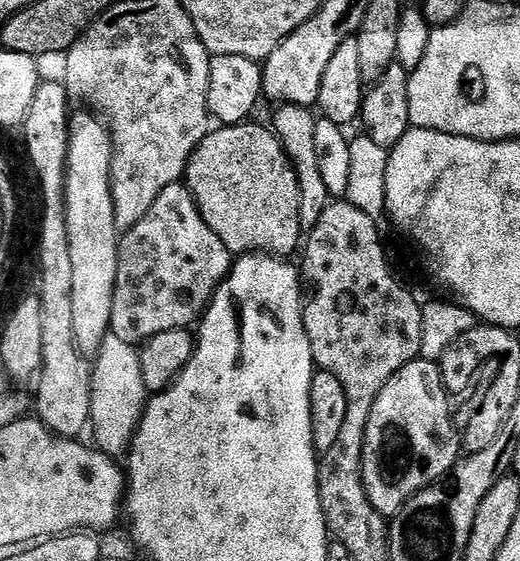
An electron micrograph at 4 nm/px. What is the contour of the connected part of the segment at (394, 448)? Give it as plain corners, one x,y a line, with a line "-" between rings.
419,359
408,363
400,371
396,371
396,375
392,375
392,379
388,379
388,383
384,383
378,390
378,398
370,405
370,414
366,417
366,438
360,442
362,450
362,478
364,479
364,487
368,491
368,499
372,503
372,507
376,507
376,511
381,517
392,519
404,507
404,503
408,503
408,499
412,499
428,486
435,484
449,474
450,470
458,464
460,460
460,429
454,426
454,417
450,414
450,401
446,398
447,382
442,379
442,371
437,360
425,361

